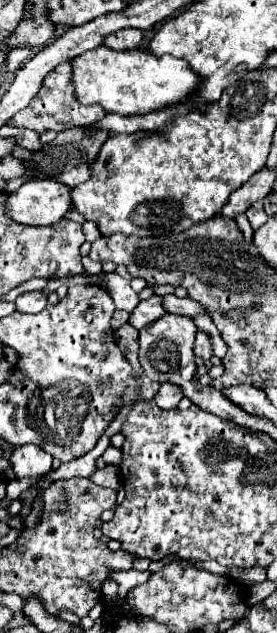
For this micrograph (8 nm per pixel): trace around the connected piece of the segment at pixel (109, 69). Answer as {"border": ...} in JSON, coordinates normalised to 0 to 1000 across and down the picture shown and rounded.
{"border":[[[361,71],[332,81],[253,96],[267,153],[296,166],[368,166],[390,179],[433,182],[498,182],[534,179],[578,169],[606,169],[628,160],[650,163],[686,153],[715,137],[715,122],[693,118],[671,96],[592,87],[563,90],[527,81],[412,81],[383,71]]]}

